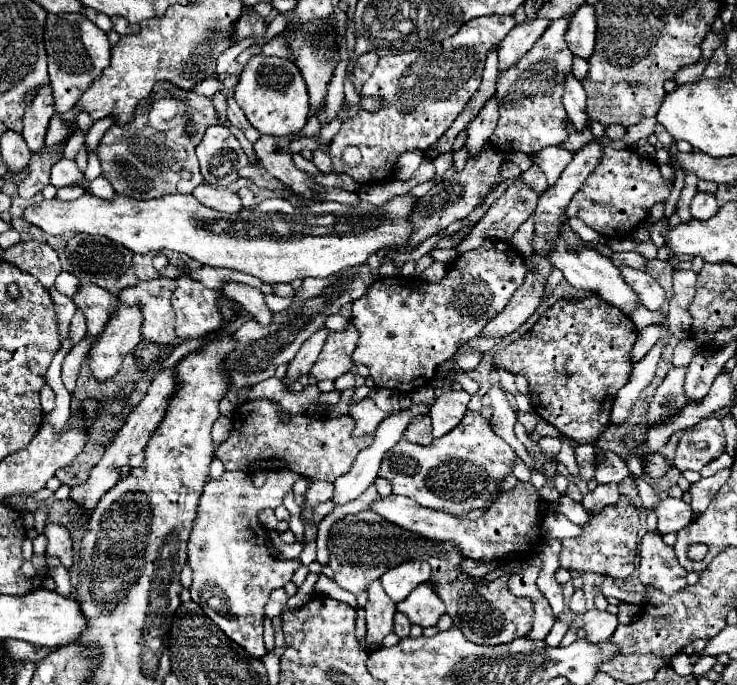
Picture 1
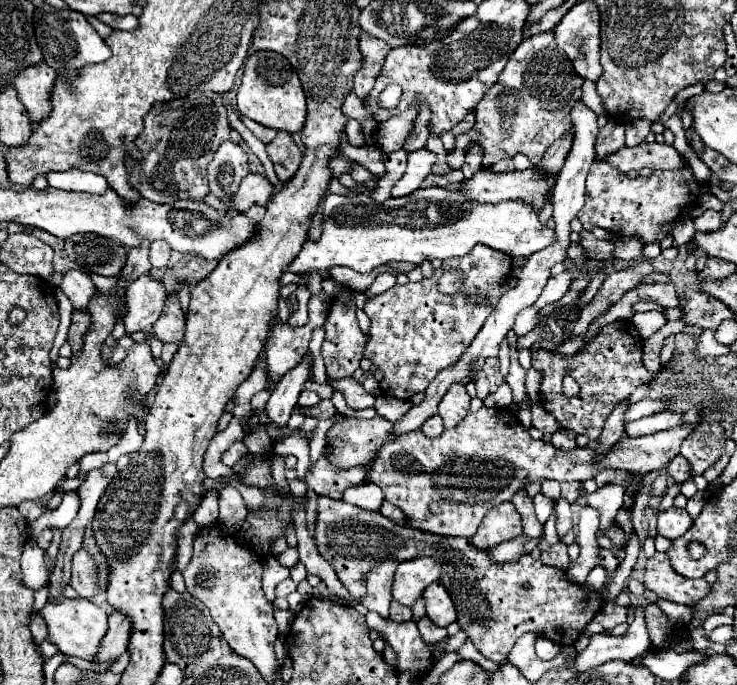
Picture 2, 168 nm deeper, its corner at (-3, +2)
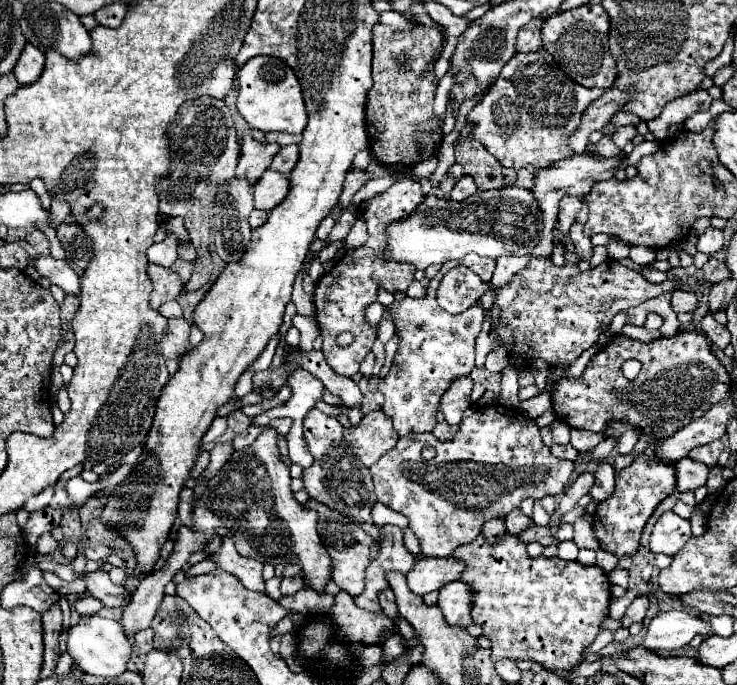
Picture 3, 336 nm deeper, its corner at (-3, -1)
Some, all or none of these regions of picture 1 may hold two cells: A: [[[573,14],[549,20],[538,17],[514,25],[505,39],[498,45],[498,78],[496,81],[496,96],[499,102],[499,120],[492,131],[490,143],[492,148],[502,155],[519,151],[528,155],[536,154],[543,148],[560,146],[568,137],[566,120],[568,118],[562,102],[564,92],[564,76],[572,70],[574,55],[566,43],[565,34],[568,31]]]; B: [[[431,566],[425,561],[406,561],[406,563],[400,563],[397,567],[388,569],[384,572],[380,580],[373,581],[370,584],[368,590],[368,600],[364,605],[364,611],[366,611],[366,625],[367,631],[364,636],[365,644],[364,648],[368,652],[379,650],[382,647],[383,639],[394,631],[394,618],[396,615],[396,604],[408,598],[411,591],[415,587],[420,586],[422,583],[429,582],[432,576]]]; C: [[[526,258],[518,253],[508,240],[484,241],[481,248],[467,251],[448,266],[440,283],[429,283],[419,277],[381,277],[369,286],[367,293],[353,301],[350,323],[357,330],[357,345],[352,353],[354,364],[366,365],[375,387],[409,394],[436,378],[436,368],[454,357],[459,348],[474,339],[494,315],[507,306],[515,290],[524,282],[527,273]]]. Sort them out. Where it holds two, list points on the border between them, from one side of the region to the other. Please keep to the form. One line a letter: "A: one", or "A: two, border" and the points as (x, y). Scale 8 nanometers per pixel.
A: two, border (550, 20), (524, 55), (498, 76)
B: two, border (380, 580), (382, 590), (396, 603)
C: one

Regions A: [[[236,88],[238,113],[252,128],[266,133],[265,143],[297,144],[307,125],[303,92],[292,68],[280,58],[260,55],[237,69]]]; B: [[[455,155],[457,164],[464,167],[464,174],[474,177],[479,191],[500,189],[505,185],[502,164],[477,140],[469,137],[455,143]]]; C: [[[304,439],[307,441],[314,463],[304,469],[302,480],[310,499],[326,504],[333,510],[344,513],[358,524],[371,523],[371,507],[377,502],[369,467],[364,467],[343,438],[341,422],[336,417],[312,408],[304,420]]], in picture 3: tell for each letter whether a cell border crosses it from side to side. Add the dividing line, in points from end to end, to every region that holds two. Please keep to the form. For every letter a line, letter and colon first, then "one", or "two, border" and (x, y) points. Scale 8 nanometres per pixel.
A: two, border (266, 133), (278, 130), (301, 135)
B: one
C: one

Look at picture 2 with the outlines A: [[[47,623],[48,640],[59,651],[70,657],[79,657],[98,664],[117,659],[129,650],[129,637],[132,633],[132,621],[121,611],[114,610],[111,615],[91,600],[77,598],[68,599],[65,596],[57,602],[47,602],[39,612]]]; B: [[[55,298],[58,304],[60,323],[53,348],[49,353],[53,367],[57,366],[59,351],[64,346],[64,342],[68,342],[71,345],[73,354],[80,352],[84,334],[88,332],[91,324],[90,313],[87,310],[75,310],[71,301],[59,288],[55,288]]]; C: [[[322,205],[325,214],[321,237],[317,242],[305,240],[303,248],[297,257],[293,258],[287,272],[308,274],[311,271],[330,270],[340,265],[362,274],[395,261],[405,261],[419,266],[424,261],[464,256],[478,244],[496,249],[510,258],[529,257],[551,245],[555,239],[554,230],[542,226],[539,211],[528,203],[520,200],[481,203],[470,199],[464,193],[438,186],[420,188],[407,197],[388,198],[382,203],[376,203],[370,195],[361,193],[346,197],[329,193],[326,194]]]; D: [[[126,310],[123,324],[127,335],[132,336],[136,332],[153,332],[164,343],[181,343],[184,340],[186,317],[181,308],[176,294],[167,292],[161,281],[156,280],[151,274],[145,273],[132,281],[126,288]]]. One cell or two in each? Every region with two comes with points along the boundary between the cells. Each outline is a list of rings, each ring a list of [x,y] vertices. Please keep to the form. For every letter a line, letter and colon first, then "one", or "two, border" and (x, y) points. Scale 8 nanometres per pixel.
A: two, border (109, 616), (107, 619), (107, 631), (100, 642), (96, 662)
B: two, border (75, 310), (71, 314), (65, 337), (66, 341)
C: one
D: two, border (168, 293), (162, 311), (152, 325), (152, 330)

